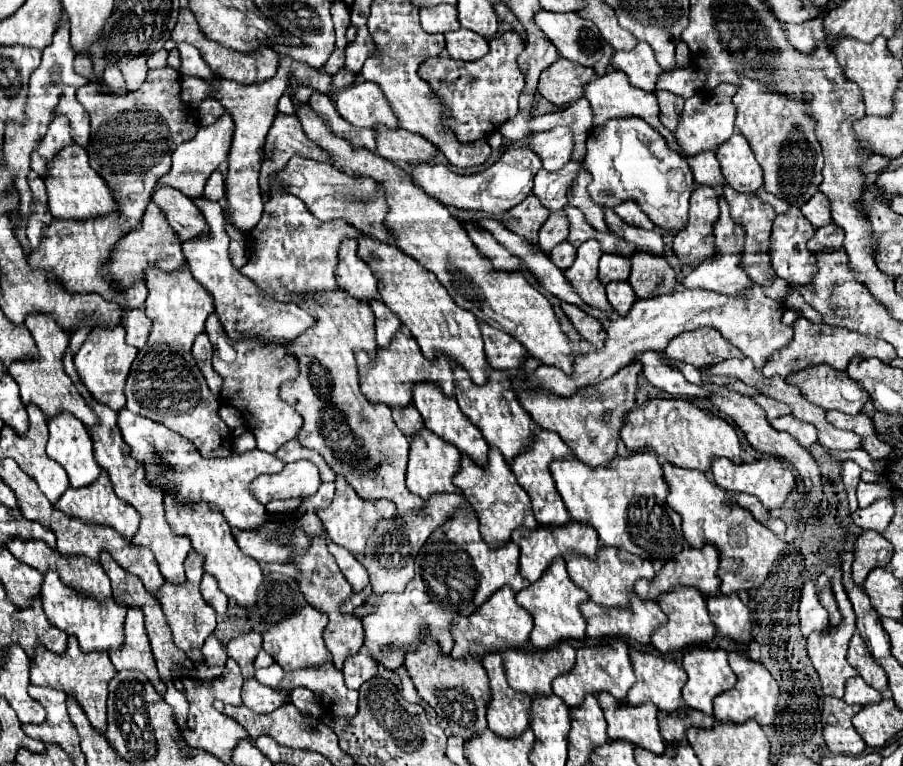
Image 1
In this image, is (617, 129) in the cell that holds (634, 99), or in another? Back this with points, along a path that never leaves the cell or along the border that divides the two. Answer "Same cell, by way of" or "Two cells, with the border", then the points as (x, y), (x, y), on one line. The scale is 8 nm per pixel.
Two cells, with the border (592, 127), (604, 126), (607, 122), (614, 119), (640, 118), (647, 122), (649, 126), (655, 128), (661, 136), (664, 136), (670, 147)

